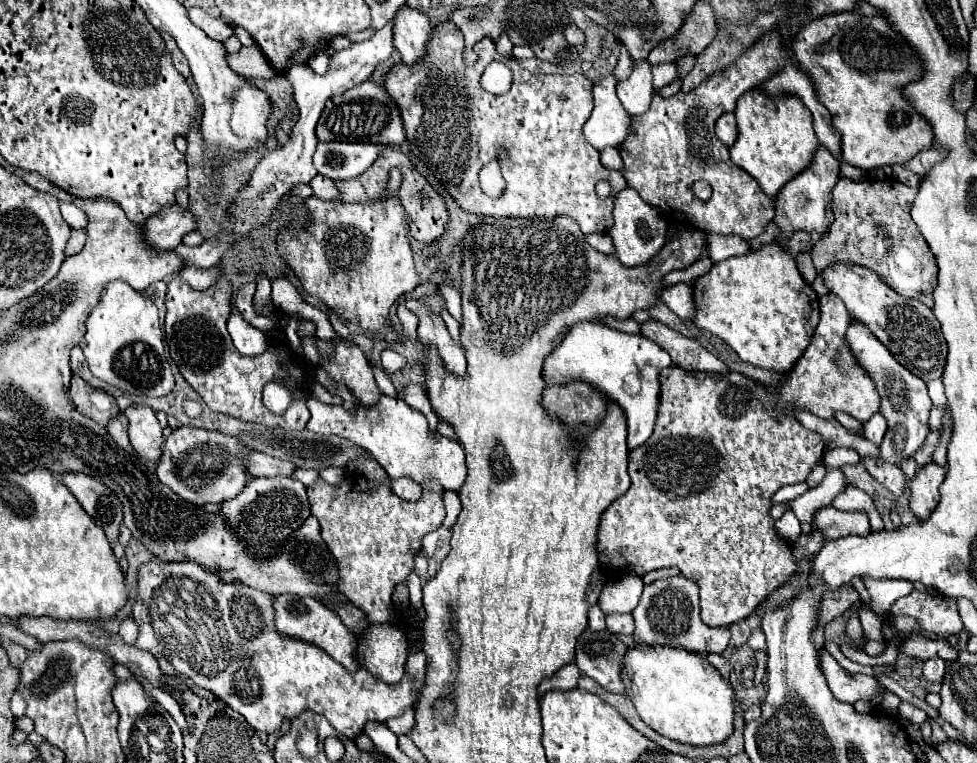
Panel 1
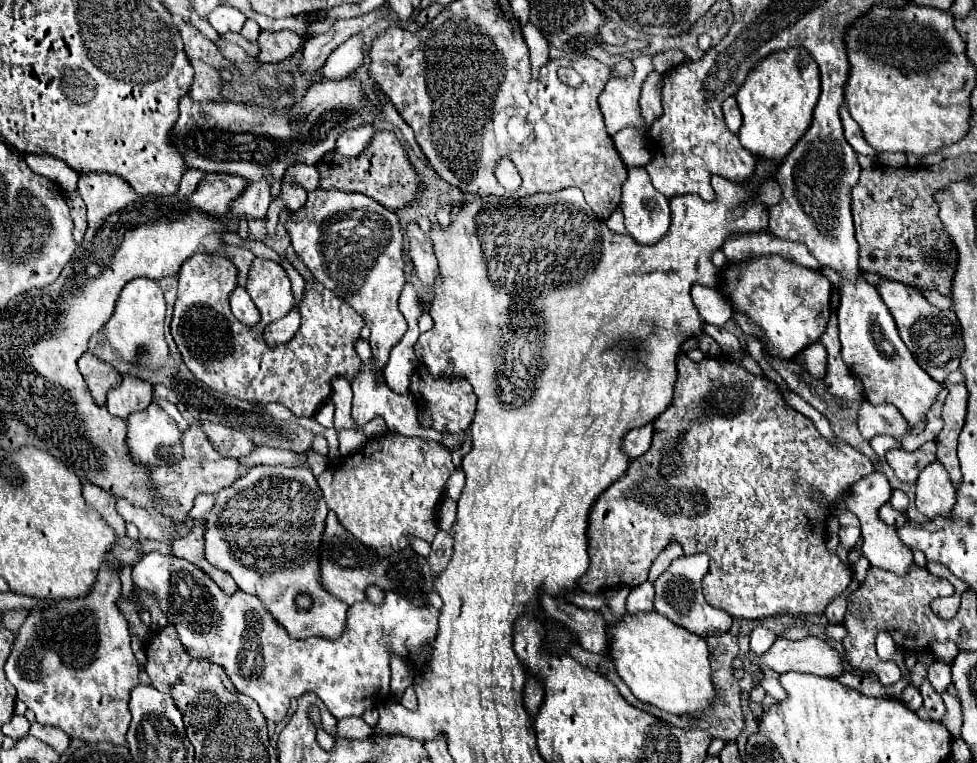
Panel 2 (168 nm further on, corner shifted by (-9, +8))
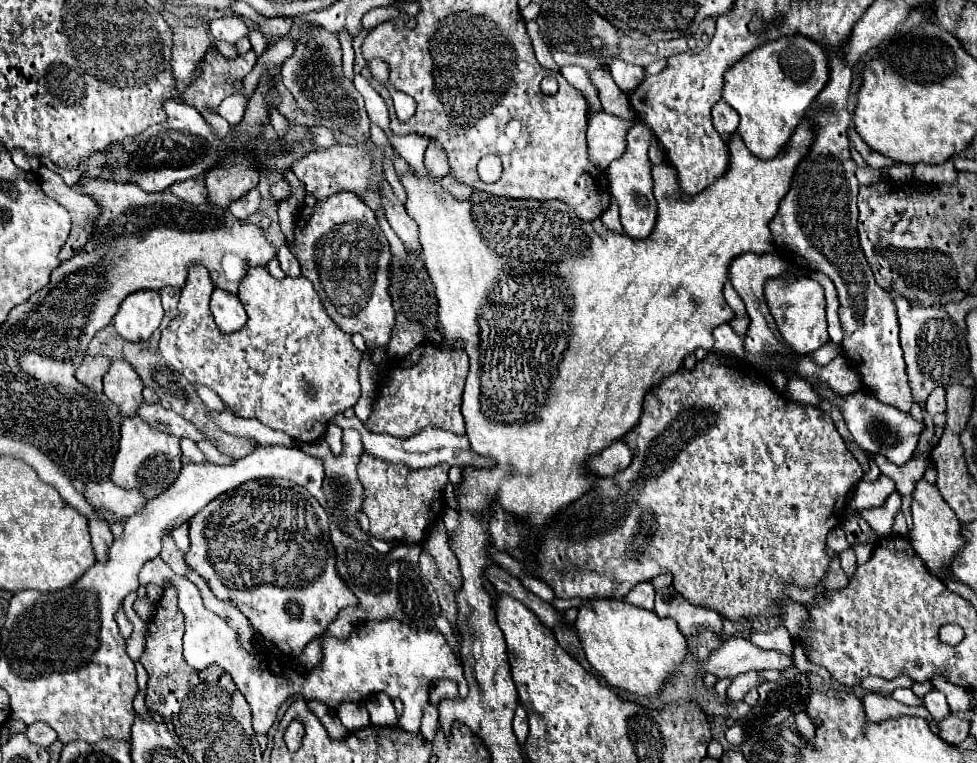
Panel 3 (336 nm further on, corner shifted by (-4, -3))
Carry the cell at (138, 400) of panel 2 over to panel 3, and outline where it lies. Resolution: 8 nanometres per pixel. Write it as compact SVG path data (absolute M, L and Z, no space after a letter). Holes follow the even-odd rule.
M114 360L104 376L104 394L120 408L122 416L134 416L144 404L144 384L140 376L126 364L126 360Z

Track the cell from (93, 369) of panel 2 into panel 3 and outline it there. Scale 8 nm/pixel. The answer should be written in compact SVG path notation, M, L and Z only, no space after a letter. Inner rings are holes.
M84 356L82 366L76 370L76 380L88 386L92 392L102 392L102 378L110 368L110 360L104 356Z

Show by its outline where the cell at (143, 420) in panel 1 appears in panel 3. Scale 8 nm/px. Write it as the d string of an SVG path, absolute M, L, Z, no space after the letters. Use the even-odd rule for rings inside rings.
M130 416L122 420L120 448L114 458L110 480L122 488L142 488L146 492L146 498L154 498L178 478L178 472L182 468L180 458L180 440L176 436L152 428L140 416Z

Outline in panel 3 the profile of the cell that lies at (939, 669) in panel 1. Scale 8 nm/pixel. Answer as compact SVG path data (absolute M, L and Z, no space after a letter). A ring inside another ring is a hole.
M932 690L924 696L924 706L928 708L934 720L944 720L946 716L950 716L950 706L946 702L946 696L938 690Z

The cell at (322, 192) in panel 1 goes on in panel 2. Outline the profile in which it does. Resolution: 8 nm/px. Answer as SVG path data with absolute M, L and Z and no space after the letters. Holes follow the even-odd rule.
M291 165L285 177L293 183L303 187L305 191L315 191L319 187L319 171L315 165Z

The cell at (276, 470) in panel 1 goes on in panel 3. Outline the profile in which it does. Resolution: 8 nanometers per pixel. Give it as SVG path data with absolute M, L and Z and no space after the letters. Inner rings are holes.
M142 404L142 410L138 410L138 416L142 416L150 426L164 430L168 434L174 434L178 438L190 438L194 442L208 440L202 430L198 430L194 424L178 416L174 410L166 410L162 404Z

